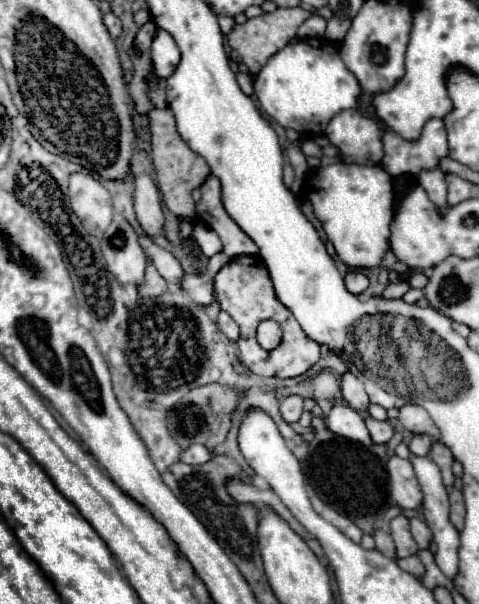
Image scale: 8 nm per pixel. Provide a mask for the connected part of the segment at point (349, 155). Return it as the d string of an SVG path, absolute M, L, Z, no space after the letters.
M347 109L337 113L329 121L325 135L329 137L331 145L341 149L345 163L357 165L381 163L383 157L381 129L373 119L363 117L359 111Z

